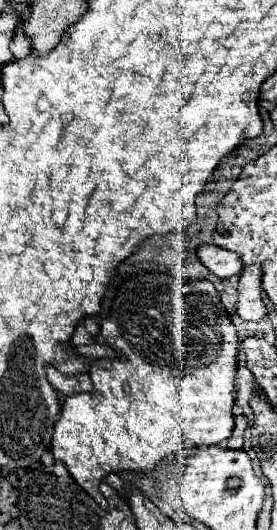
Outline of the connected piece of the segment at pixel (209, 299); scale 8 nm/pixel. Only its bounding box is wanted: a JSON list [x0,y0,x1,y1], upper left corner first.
[52,274,238,508]

